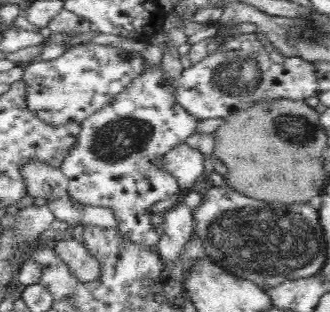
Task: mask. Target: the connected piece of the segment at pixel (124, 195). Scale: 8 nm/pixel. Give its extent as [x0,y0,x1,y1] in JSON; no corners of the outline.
[60,66,197,254]

